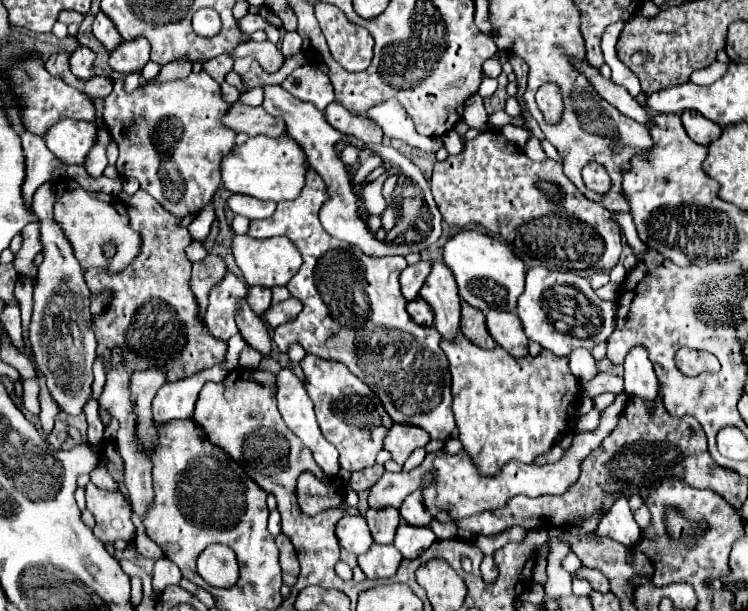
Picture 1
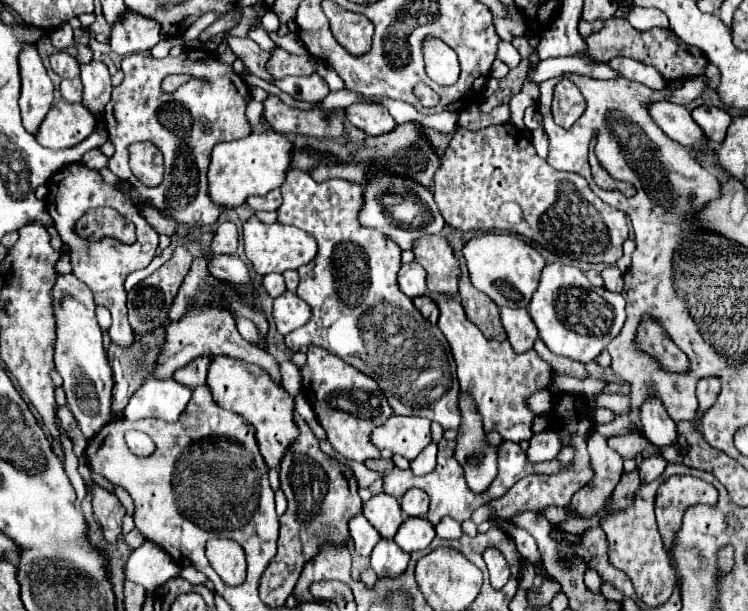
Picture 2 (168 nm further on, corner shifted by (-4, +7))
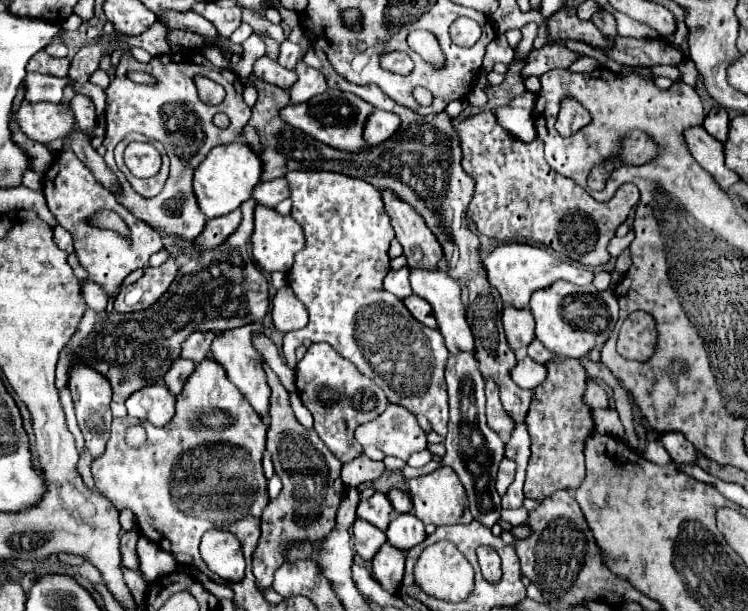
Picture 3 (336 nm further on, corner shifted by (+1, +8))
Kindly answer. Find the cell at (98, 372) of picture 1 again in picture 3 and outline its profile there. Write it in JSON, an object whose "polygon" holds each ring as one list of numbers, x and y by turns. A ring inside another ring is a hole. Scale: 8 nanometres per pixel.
{"polygon":[[85,282,83,284,83,294,85,294,85,300,87,300,89,308,95,308,95,310,99,310,99,308,105,310,107,308,109,296,107,296,107,292,103,292,103,288,99,284]]}

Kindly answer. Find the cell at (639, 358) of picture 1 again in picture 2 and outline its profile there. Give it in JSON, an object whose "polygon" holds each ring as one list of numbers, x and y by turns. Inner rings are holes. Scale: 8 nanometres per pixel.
{"polygon":[[646,397,638,411,644,435,656,445,670,445,676,439,676,423,666,413,662,401,658,397]]}

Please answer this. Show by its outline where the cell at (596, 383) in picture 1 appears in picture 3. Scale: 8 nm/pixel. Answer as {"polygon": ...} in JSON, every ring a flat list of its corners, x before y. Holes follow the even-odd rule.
{"polygon":[[529,356,519,358,509,374,511,374,511,380,515,384,519,384,521,388,529,388,529,390,535,388,535,384,541,384,545,380,545,376,547,376,545,366,531,360]]}

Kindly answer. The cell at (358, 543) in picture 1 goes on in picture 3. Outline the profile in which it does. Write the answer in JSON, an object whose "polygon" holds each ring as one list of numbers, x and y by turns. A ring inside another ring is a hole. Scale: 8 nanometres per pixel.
{"polygon":[[361,518,355,520,355,524,353,524,353,544,355,544,357,554,363,560,373,560,373,556,377,554,377,550,383,546,385,540,387,538,379,528,369,524,367,520,361,520]]}

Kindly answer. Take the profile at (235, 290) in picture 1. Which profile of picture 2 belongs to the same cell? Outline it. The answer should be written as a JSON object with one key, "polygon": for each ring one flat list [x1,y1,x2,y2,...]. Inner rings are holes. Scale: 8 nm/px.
{"polygon":[[234,317,236,319,236,329,240,331,240,335,246,339,246,341,252,341,256,343,258,347,264,347,264,339,258,339,258,329,256,325,250,321,250,319,244,319,244,317]]}

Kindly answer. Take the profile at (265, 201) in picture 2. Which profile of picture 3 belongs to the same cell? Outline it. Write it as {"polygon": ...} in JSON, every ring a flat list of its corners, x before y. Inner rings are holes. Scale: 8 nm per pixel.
{"polygon":[[275,178,275,180,269,180,269,182,261,182,255,188,253,198,257,200,257,204,275,208,281,200,289,198,289,182,285,178]]}

